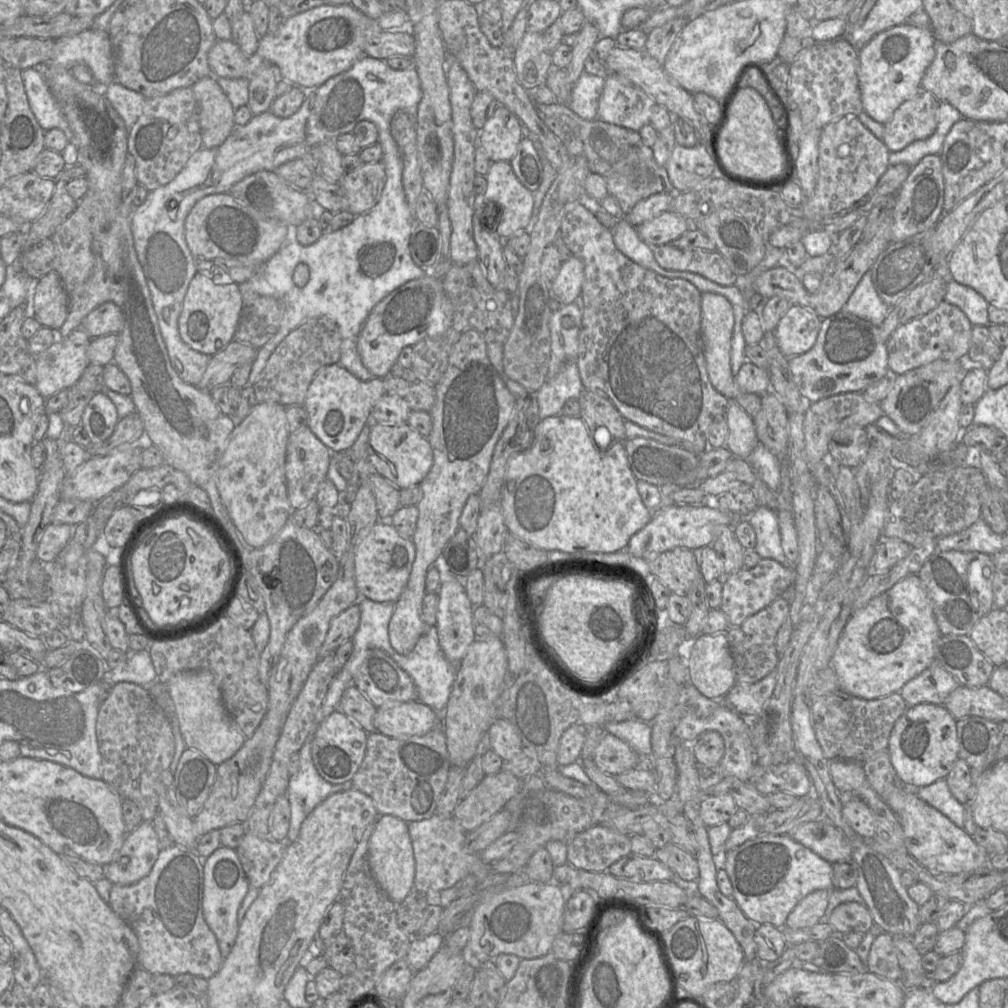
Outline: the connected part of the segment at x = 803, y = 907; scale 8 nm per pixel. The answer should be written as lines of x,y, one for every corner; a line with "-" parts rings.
819,889
805,896
789,913
785,925
792,929
809,927
825,919
830,890

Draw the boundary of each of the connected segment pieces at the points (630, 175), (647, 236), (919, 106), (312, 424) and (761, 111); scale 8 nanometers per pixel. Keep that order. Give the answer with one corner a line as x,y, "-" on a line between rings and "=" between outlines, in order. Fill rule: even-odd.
533,100
533,106
548,129
563,143
571,157
583,156
592,173
601,175
608,194
619,203
624,215
641,200
668,192
675,193
665,167
655,161
652,148
646,146
637,131
599,119
585,120
568,104
546,105
=
666,211
636,227
639,237
651,247
671,244
693,224
673,211
=
920,88
910,100
902,103
894,112
892,119
884,125
882,142
890,152
903,150
917,140
930,137
937,128
939,101
929,91
=
340,363
323,366
310,383
303,404
308,413
308,427
328,448
345,451
355,443
367,423
371,426
377,423
372,421
370,412
384,394
381,377
362,381
=
741,87
736,94
729,108
727,123
719,135
718,150
725,167
734,174
773,181
781,181
788,174
785,150
771,111
763,96
752,87

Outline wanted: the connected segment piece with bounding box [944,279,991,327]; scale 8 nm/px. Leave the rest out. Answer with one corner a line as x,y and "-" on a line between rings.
948,279
944,301
959,307
970,320
972,326
989,327
991,325
988,317
990,304
973,288

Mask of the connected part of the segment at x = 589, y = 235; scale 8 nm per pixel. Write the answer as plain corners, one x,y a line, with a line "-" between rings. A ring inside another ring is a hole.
580,203
573,205
564,216
559,235
572,254
578,257
584,264
584,280
581,292
584,308
582,310
582,323
578,336
578,354
575,358
584,389
609,398
625,420
634,422
653,432
690,442
692,444
690,451
702,454
709,448
709,426
715,420
719,420
723,416
726,417
726,411
730,401
732,401
714,388
708,376
701,334
702,293
688,280
661,276
653,270
642,267
627,258
616,248
612,230
602,225
596,216

